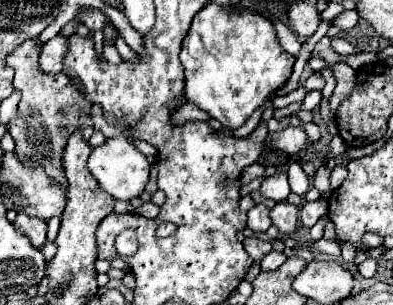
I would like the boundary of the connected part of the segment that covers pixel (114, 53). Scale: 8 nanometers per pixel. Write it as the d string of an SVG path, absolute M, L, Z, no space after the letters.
M107 29L107 31L104 31L103 57L109 63L119 64L121 57L112 42L112 38L115 33L117 33L115 29Z

